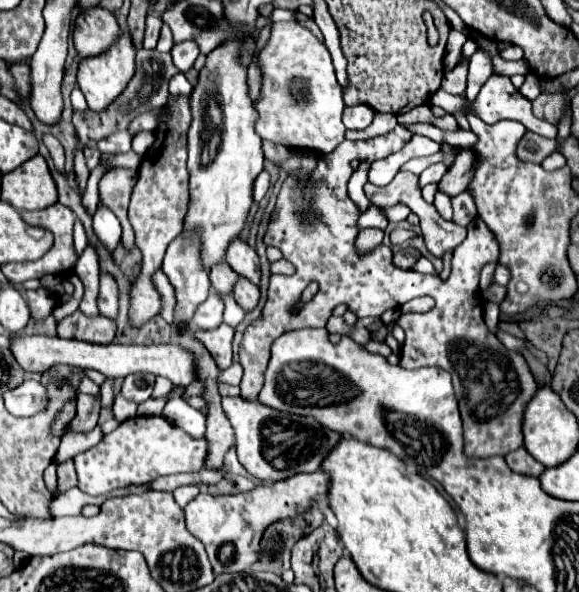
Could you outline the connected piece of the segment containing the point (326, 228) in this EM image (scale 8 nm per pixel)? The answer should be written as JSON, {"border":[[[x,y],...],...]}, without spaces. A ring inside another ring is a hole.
{"border":[[[397,125],[387,137],[381,135],[381,137],[369,139],[369,141],[343,141],[333,153],[319,159],[315,179],[313,177],[311,179],[307,179],[307,177],[299,179],[297,175],[289,175],[285,179],[283,189],[281,189],[279,199],[277,199],[275,217],[271,217],[271,225],[265,233],[265,245],[273,245],[273,247],[281,249],[283,257],[295,265],[296,271],[289,278],[279,274],[271,275],[267,291],[267,303],[261,311],[261,317],[257,321],[253,321],[251,327],[247,327],[247,331],[243,335],[243,341],[241,341],[241,347],[239,347],[239,363],[243,365],[243,379],[241,379],[241,385],[239,385],[241,395],[247,401],[257,399],[257,395],[263,387],[263,381],[265,381],[265,367],[267,367],[267,361],[269,361],[271,345],[279,335],[293,331],[293,329],[303,329],[303,327],[325,327],[327,319],[331,317],[331,311],[339,303],[345,303],[349,311],[353,311],[359,319],[363,319],[363,317],[377,317],[385,309],[399,309],[403,303],[407,303],[415,297],[429,295],[437,301],[435,309],[431,309],[429,313],[423,313],[423,315],[421,313],[399,313],[399,317],[395,319],[395,323],[401,325],[403,331],[405,331],[405,343],[403,343],[403,349],[401,349],[399,367],[403,367],[403,369],[441,367],[447,373],[451,373],[455,397],[459,401],[459,411],[461,411],[461,419],[463,419],[465,455],[469,455],[469,457],[507,455],[509,451],[515,451],[523,445],[523,435],[521,435],[523,409],[525,409],[527,401],[535,395],[537,383],[535,383],[523,355],[503,347],[501,341],[497,339],[497,335],[493,335],[483,321],[483,299],[479,287],[479,271],[481,271],[483,265],[499,259],[499,245],[491,237],[493,233],[489,229],[485,229],[487,225],[479,219],[473,219],[469,223],[467,239],[453,251],[453,267],[451,267],[447,281],[443,281],[439,275],[421,275],[421,273],[415,273],[411,269],[401,271],[401,269],[393,267],[391,249],[385,247],[385,245],[377,247],[373,253],[367,253],[367,255],[355,253],[355,237],[359,233],[357,231],[359,211],[357,211],[355,203],[347,197],[347,181],[353,173],[349,163],[353,159],[375,161],[375,159],[387,157],[387,155],[399,151],[409,139],[411,139],[411,133]],[[311,281],[319,283],[319,291],[307,305],[299,307],[301,291]]]}

